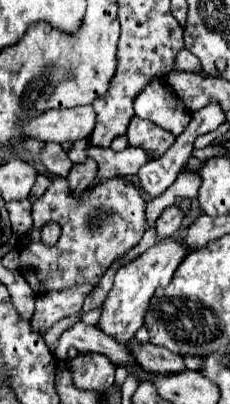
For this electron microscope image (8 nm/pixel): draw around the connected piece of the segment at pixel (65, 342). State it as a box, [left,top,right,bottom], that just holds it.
[56,320,134,368]

